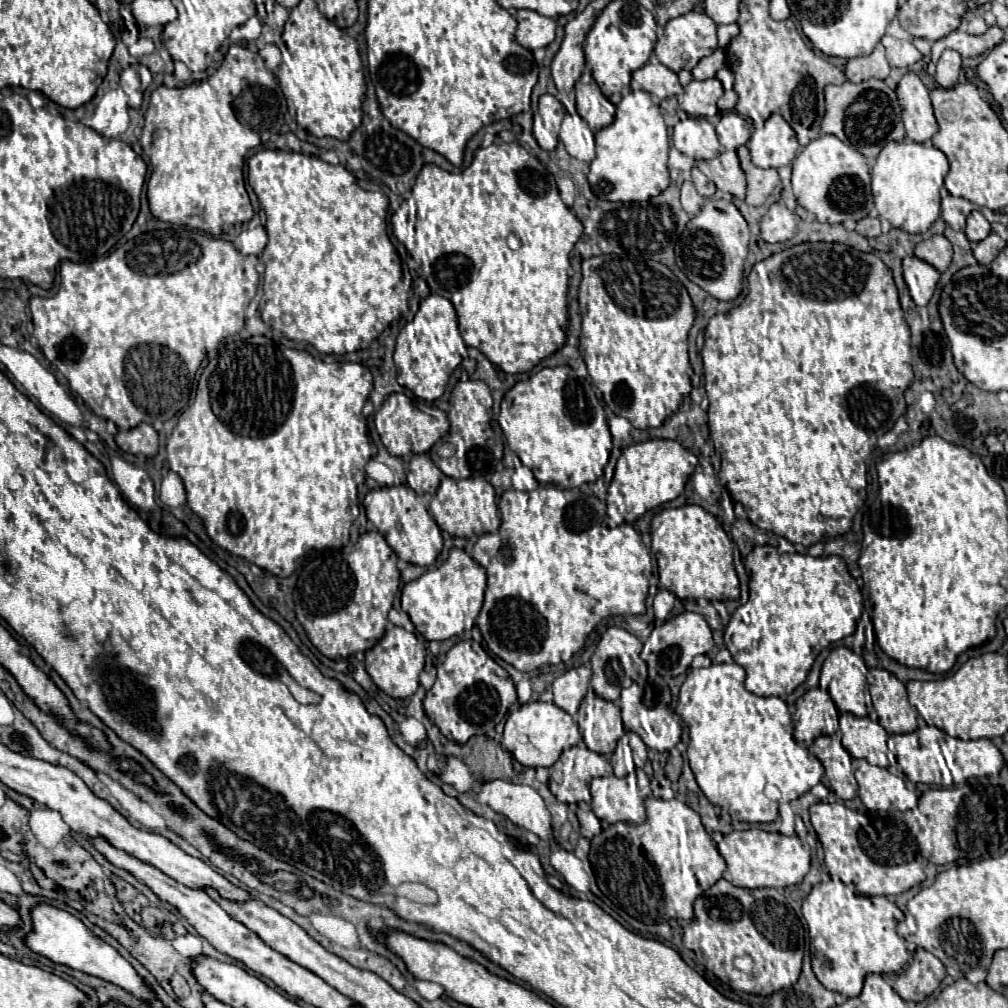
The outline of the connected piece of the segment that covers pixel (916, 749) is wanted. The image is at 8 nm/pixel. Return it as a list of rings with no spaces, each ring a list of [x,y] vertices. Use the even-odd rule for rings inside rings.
[[[917,732],[897,734],[893,738],[897,742],[897,762],[911,782],[941,784],[941,770],[939,770],[935,758],[927,756],[921,750]]]

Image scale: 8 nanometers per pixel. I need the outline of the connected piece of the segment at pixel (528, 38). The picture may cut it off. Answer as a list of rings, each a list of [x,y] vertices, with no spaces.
[[[515,10],[515,20],[519,22],[517,26],[517,42],[527,48],[527,50],[537,50],[545,48],[555,40],[555,20],[541,16],[539,12],[533,10]]]

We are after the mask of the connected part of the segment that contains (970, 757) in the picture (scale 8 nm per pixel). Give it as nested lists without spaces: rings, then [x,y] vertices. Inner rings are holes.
[[[945,732],[945,737],[939,740],[941,753],[946,761],[953,779],[953,786],[967,782],[971,776],[997,776],[1003,768],[1003,756],[995,748],[990,739],[961,740],[951,737]]]

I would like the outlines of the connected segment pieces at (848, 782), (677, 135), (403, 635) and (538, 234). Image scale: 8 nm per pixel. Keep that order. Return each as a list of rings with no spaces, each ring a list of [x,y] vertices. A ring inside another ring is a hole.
[[[821,736],[809,746],[809,750],[825,766],[823,784],[841,800],[855,798],[857,780],[853,776],[852,757],[841,746],[841,740],[835,736]]]
[[[685,118],[673,128],[673,146],[693,160],[715,158],[721,152],[715,128],[705,118]]]
[[[389,624],[383,638],[377,642],[377,646],[373,646],[371,650],[365,652],[365,668],[369,672],[369,676],[373,678],[373,682],[389,696],[393,698],[407,698],[411,694],[415,694],[415,690],[419,688],[419,674],[425,666],[425,642],[419,638],[415,632],[407,632],[399,626]],[[419,642],[419,646],[417,646]]]
[[[497,138],[489,148],[479,148],[475,152],[475,158],[473,158],[471,166],[465,168],[459,174],[445,172],[445,170],[441,170],[435,164],[425,164],[421,168],[417,180],[415,180],[415,186],[411,190],[411,196],[403,201],[400,208],[393,214],[391,222],[395,238],[401,244],[405,244],[405,248],[409,250],[409,254],[413,256],[415,262],[421,262],[423,278],[429,284],[431,292],[433,294],[439,294],[439,296],[443,296],[443,298],[447,298],[447,300],[453,302],[455,312],[457,312],[457,318],[459,318],[459,332],[461,332],[465,344],[481,350],[489,358],[491,364],[499,366],[507,374],[523,374],[523,372],[529,372],[543,358],[547,358],[549,354],[553,354],[555,350],[559,350],[565,344],[567,288],[569,288],[569,274],[567,274],[567,270],[569,270],[569,254],[571,254],[575,242],[579,240],[579,236],[583,232],[583,224],[563,204],[553,174],[537,158],[533,158],[523,146],[519,146],[517,142],[507,144],[507,142],[503,142],[503,140]]]

